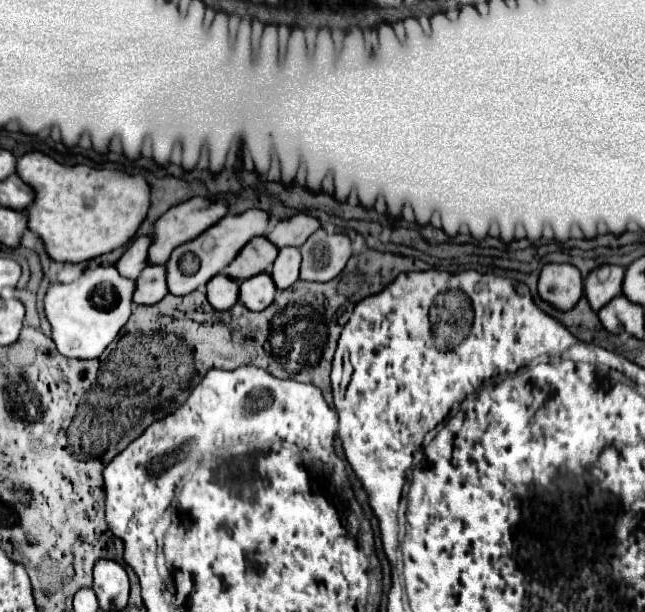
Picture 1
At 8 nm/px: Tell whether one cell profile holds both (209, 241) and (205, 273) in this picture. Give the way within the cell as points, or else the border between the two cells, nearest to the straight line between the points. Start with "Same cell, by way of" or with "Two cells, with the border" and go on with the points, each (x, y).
Same cell, by way of (207, 257)

